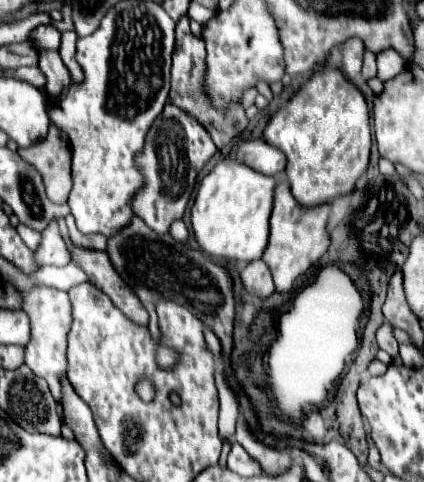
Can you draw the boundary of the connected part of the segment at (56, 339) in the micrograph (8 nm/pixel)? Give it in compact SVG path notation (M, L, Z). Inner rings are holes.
M36 286L24 296L24 312L30 316L30 326L32 326L32 338L26 346L26 366L36 372L36 376L42 376L54 398L60 402L62 392L60 392L60 376L66 372L66 334L68 334L68 324L72 322L70 316L70 304L68 304L68 294L56 288L48 286Z

